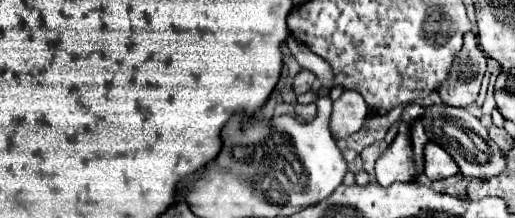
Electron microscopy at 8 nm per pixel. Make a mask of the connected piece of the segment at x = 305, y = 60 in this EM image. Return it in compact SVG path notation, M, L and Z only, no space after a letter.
M290 36L290 38L286 40L286 44L288 44L290 52L294 54L294 58L298 60L298 64L300 64L304 70L310 70L310 72L316 74L316 78L320 80L320 88L332 86L332 82L334 82L334 78L332 78L332 68L330 68L330 64L328 64L324 58L320 58L318 54L314 54L306 44L298 42L294 36Z

